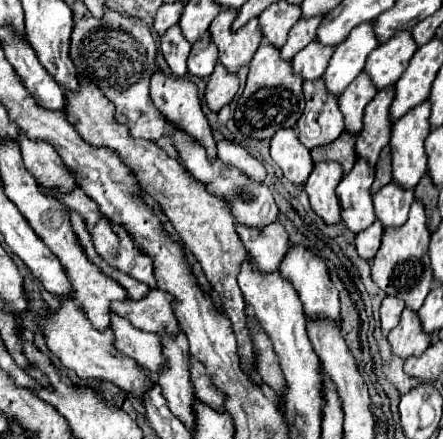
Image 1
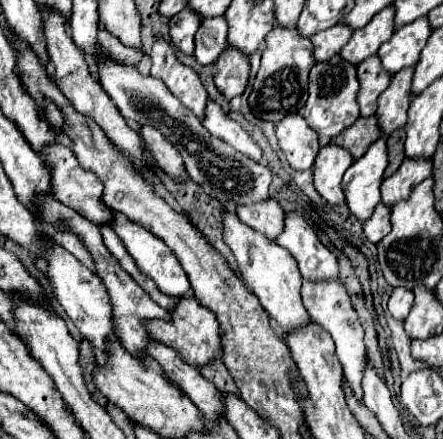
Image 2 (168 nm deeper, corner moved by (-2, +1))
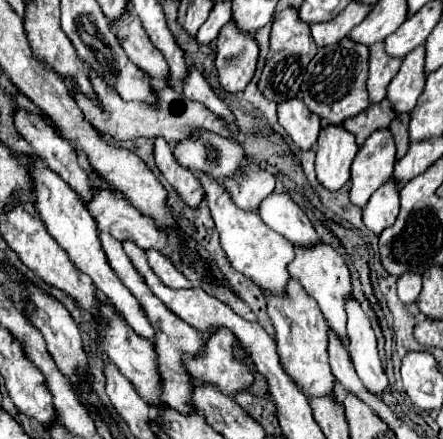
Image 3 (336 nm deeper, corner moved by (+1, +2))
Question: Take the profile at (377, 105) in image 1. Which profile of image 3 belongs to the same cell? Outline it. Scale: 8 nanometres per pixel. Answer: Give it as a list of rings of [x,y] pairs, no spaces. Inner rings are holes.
[[[419,46],[403,58],[401,70],[387,86],[387,100],[393,102],[395,114],[407,114],[415,108],[417,98],[421,96],[425,86],[423,62],[425,62],[425,48]]]

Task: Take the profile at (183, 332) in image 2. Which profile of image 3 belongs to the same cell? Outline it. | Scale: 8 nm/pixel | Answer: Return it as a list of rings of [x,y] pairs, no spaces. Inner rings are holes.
[[[221,328],[207,336],[203,354],[199,354],[199,358],[183,354],[181,360],[193,380],[201,384],[215,384],[223,394],[235,396],[237,392],[247,390],[249,382],[253,382],[253,376],[243,362],[237,362],[233,358],[233,344],[233,332]]]

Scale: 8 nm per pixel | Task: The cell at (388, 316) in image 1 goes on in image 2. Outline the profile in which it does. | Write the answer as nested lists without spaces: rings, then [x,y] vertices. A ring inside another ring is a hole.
[[[396,287],[390,295],[390,301],[388,301],[388,309],[392,313],[394,319],[404,319],[412,307],[412,301],[414,301],[414,293],[404,289],[404,287]]]

